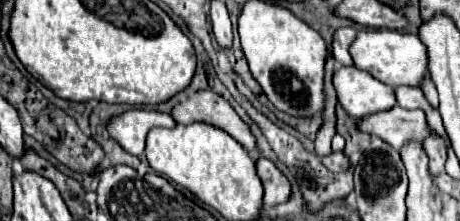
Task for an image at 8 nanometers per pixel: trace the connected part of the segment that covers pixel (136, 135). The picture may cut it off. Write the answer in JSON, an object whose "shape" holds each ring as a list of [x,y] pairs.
{"shape":[[[131,109],[121,115],[113,115],[107,123],[111,139],[115,139],[127,153],[141,155],[145,149],[145,135],[151,127],[175,127],[177,123],[169,113],[153,109]]]}

